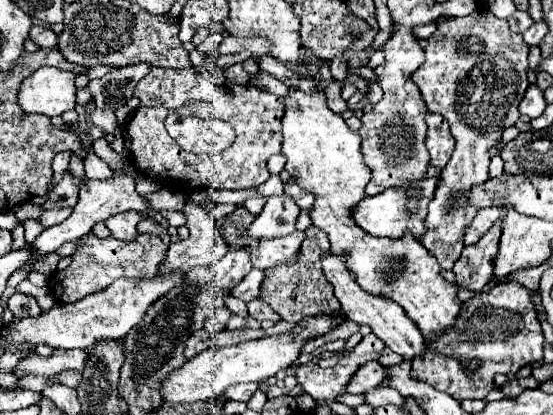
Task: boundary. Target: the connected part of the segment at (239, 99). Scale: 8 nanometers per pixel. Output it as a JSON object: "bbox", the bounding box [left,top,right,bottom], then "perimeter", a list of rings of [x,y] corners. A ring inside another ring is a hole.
{"bbox":[126,83,283,193],"perimeter":[[[226,83],[222,97],[214,103],[202,101],[176,109],[178,115],[192,115],[202,119],[216,117],[232,123],[236,129],[236,141],[222,153],[180,151],[180,145],[168,135],[164,127],[168,113],[170,111],[166,107],[138,107],[126,123],[126,133],[130,137],[130,159],[140,173],[156,179],[168,189],[180,189],[186,193],[196,189],[248,189],[258,187],[270,177],[268,157],[281,152],[283,98],[252,85]]]}

